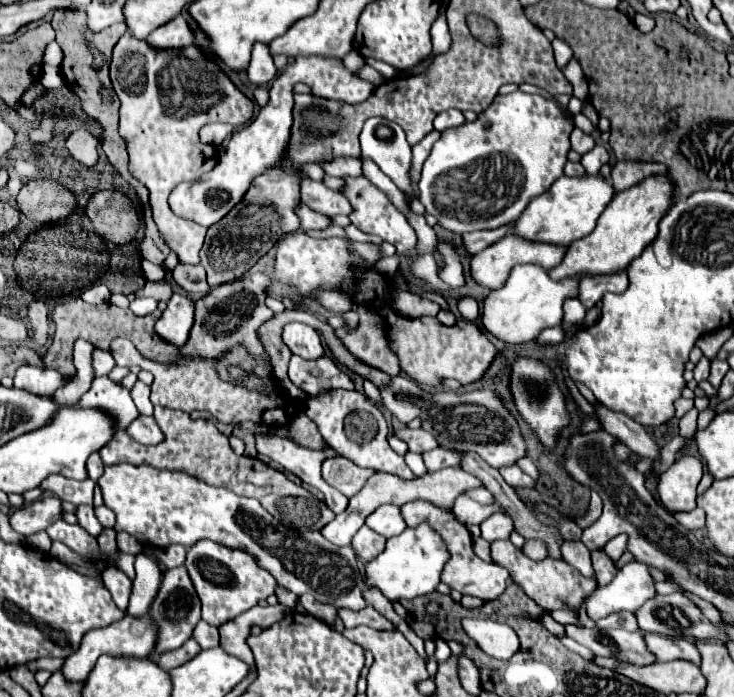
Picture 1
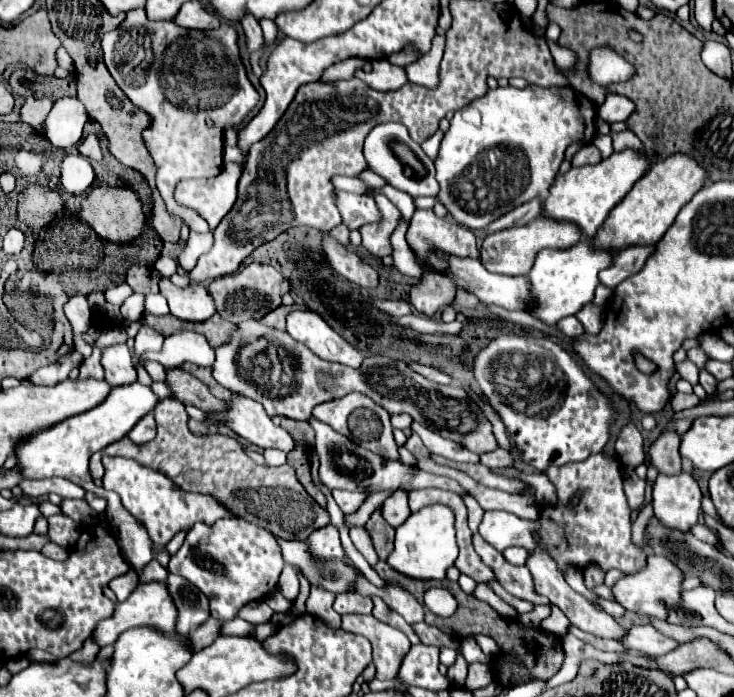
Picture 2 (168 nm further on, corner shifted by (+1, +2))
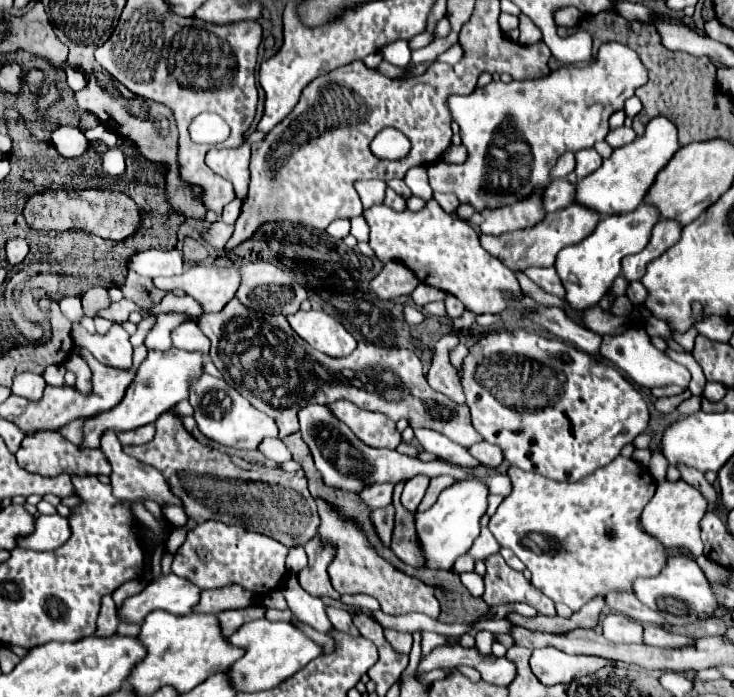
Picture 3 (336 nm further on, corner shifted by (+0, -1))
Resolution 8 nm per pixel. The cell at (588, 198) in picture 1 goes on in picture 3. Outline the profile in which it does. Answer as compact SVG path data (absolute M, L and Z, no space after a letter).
M665 117L653 119L647 125L643 137L637 137L633 143L615 149L613 155L605 159L597 171L577 181L573 203L599 213L601 217L635 211L643 203L643 197L647 189L653 185L655 175L669 163L677 149L677 127Z

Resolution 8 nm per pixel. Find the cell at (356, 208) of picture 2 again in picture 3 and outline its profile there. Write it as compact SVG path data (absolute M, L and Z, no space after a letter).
M435 199L427 201L427 205L417 213L397 213L385 205L373 205L363 211L363 217L371 229L369 245L379 261L387 263L399 259L399 263L407 265L419 281L449 291L475 315L505 311L509 303L503 297L503 291L521 293L515 273L481 247L475 229L457 215L447 213Z

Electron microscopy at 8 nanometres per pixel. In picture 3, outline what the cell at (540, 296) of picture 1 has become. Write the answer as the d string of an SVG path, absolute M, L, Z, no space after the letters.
M641 205L629 215L611 215L609 219L601 219L589 237L559 251L555 259L555 271L565 287L565 303L569 309L585 311L595 307L611 287L613 279L621 273L621 259L639 253L647 245L655 223L657 211L651 205Z

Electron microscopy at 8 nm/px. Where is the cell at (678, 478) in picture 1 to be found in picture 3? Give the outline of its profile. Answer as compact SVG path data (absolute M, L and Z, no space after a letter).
M681 479L675 483L661 481L657 483L655 495L645 505L641 513L641 523L647 529L649 535L659 539L665 547L687 547L695 557L703 555L703 543L701 543L701 519L707 513L707 499L695 489L683 483Z

